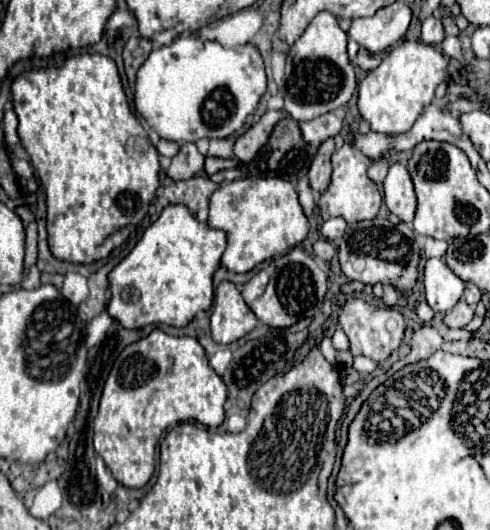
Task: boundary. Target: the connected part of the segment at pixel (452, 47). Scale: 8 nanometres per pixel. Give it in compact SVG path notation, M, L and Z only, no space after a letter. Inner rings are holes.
M445 37L443 43L441 43L441 51L447 55L447 57L453 57L453 59L463 59L463 51L461 51L461 41L457 37Z

